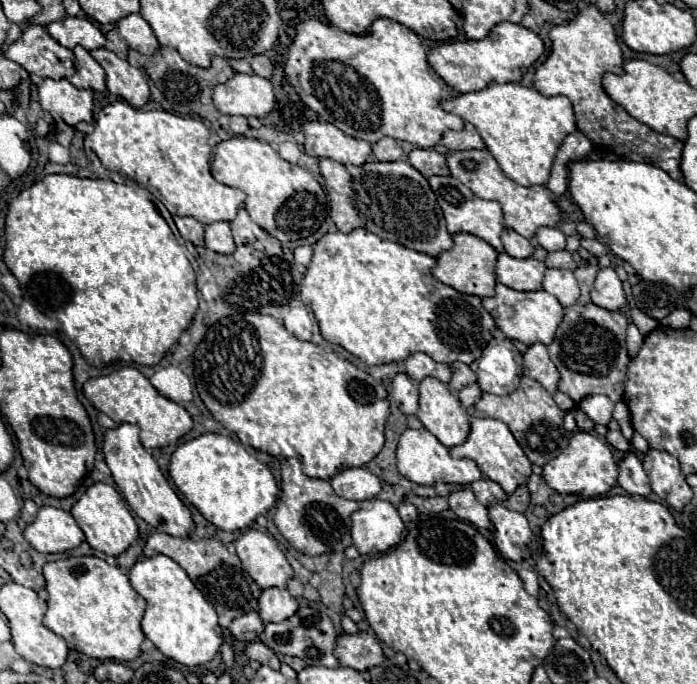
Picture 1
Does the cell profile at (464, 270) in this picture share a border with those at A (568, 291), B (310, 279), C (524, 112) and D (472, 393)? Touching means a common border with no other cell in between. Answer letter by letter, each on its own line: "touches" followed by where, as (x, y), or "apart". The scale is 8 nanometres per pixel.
A: apart
B: touches (448, 284)
C: apart
D: apart

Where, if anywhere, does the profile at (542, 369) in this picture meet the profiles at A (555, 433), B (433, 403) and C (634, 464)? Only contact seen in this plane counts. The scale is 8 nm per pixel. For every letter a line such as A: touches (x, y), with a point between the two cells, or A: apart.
A: touches (540, 383)
B: apart
C: apart

